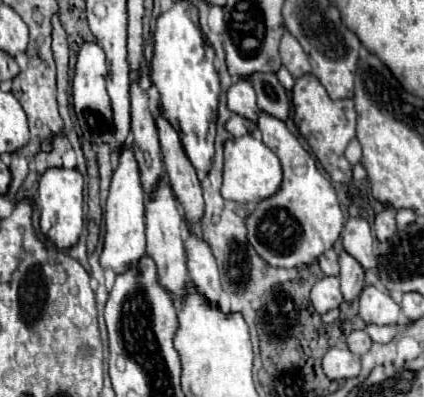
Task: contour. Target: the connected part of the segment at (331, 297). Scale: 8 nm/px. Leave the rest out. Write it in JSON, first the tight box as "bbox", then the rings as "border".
{"bbox":[310,276,342,314],"border":[[[324,276],[312,286],[310,302],[318,314],[326,314],[332,308],[338,308],[342,304],[342,292],[340,292],[340,280],[334,276]]]}

